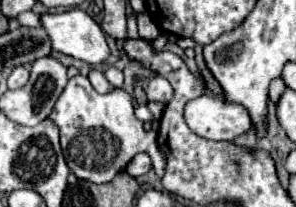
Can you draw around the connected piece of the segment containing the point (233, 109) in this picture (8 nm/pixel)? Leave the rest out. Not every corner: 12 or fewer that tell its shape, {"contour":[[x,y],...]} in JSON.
{"contour":[[210,95],[186,103],[196,135],[230,141],[252,127],[244,107]]}

